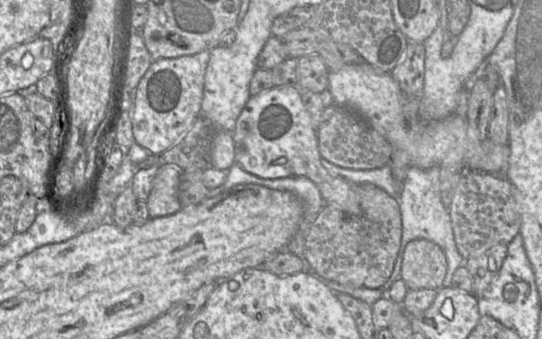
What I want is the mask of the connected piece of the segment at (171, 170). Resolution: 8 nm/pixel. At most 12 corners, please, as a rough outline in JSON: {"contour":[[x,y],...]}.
{"contour":[[158,170],[146,201],[150,218],[172,215],[179,200],[181,171]]}

